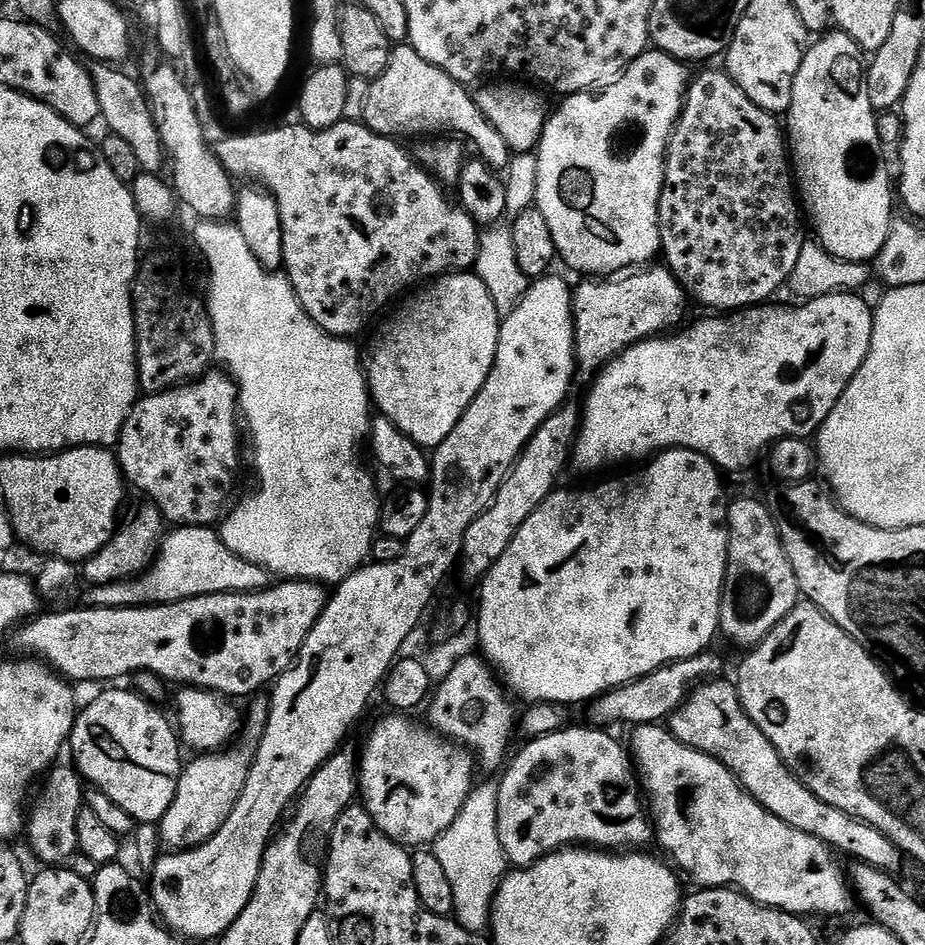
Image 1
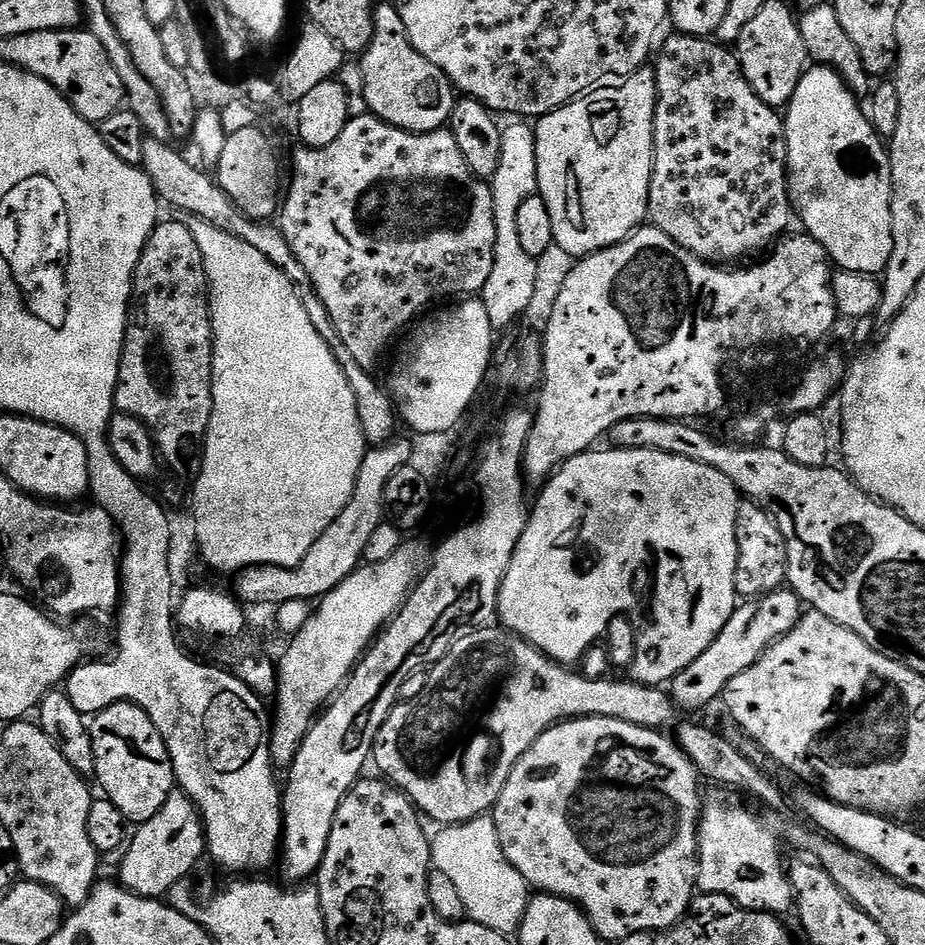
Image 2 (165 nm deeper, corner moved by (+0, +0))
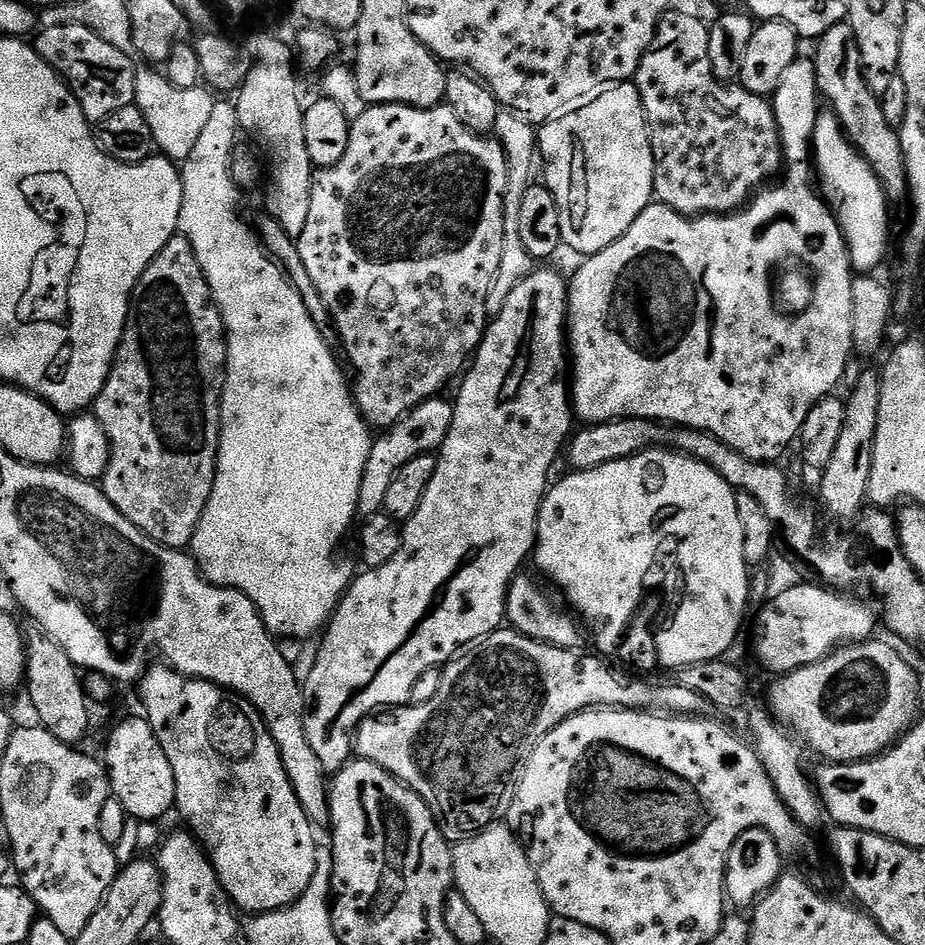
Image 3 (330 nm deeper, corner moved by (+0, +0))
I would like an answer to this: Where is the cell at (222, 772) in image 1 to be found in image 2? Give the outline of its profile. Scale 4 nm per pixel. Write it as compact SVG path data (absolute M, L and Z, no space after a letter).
M179 790L172 791L166 798L162 810L158 810L158 814L154 814L154 818L150 818L144 824L139 825L135 831L136 837L133 838L132 836L123 849L124 861L120 864L118 880L123 887L130 889L139 896L167 897L170 886L174 886L174 882L193 875L192 867L199 862L200 855L203 857L206 852L204 822L200 818L200 812L196 809L196 805L189 800L188 795Z

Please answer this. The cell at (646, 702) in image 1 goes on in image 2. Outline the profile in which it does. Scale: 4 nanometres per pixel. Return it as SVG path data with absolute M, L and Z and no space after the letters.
M777 590L770 592L766 596L757 596L749 599L747 602L741 603L737 607L735 614L730 618L730 622L726 622L726 626L718 634L718 638L714 638L714 642L702 654L698 654L698 658L694 658L694 662L690 662L690 666L686 666L681 672L670 681L670 695L673 704L677 709L684 708L694 712L698 708L704 708L707 704L712 704L715 700L719 701L723 697L724 691L728 688L728 683L734 678L738 678L738 674L742 674L750 666L754 666L754 662L758 662L758 658L774 641L782 638L790 630L794 630L794 626L800 621L802 615L802 601L795 592L791 590Z

